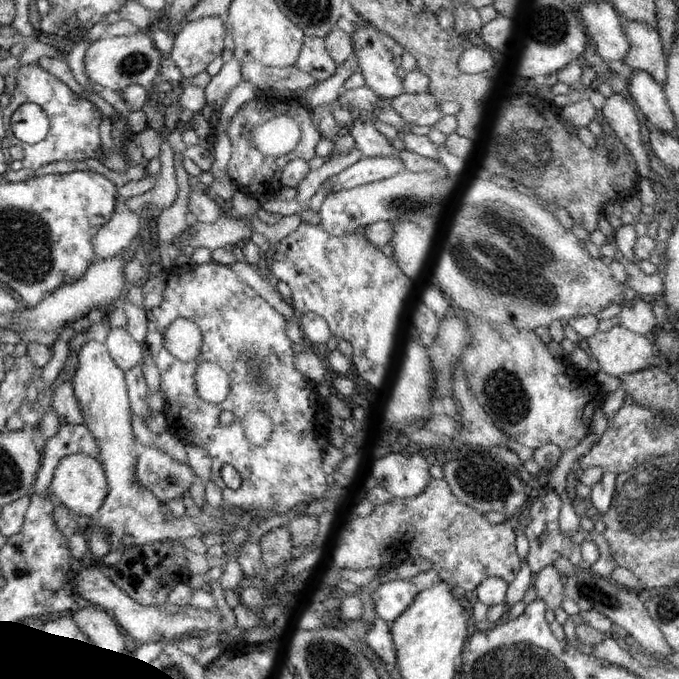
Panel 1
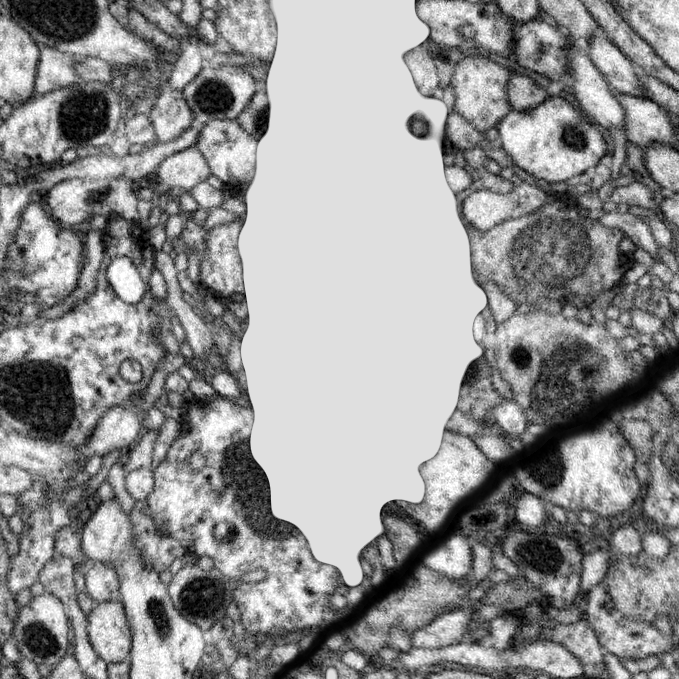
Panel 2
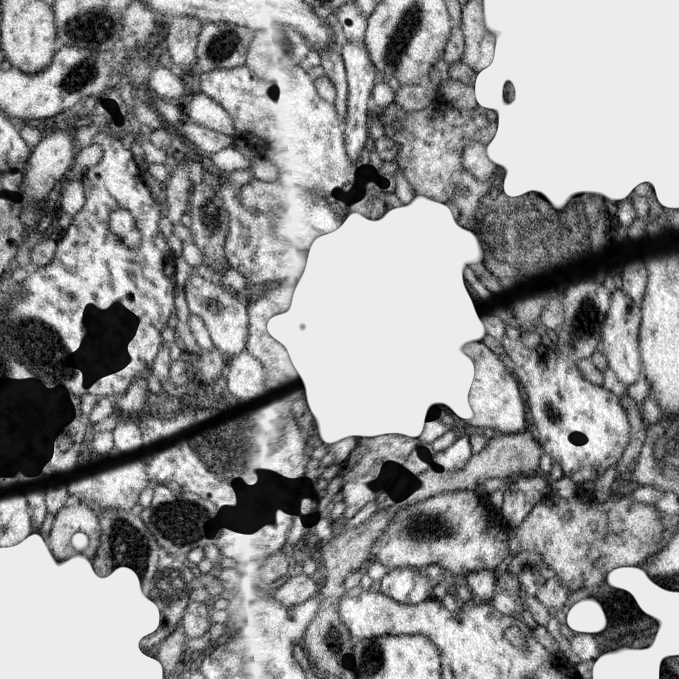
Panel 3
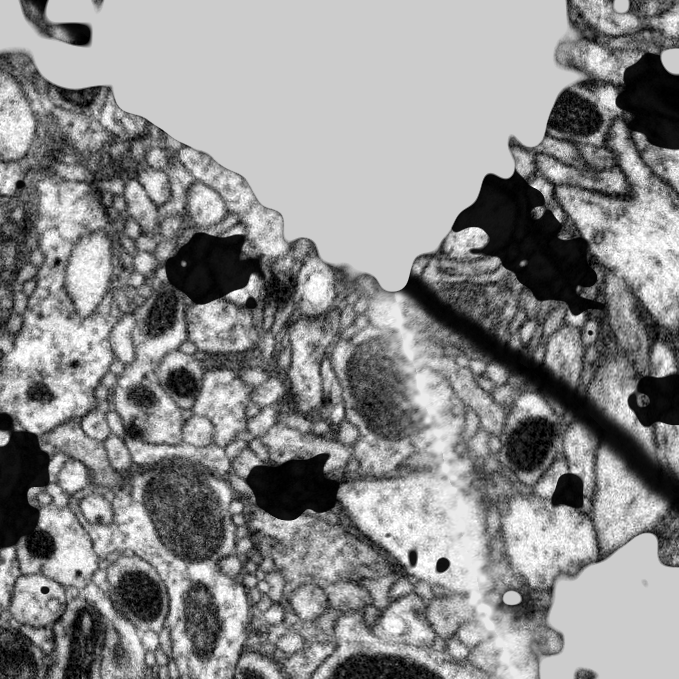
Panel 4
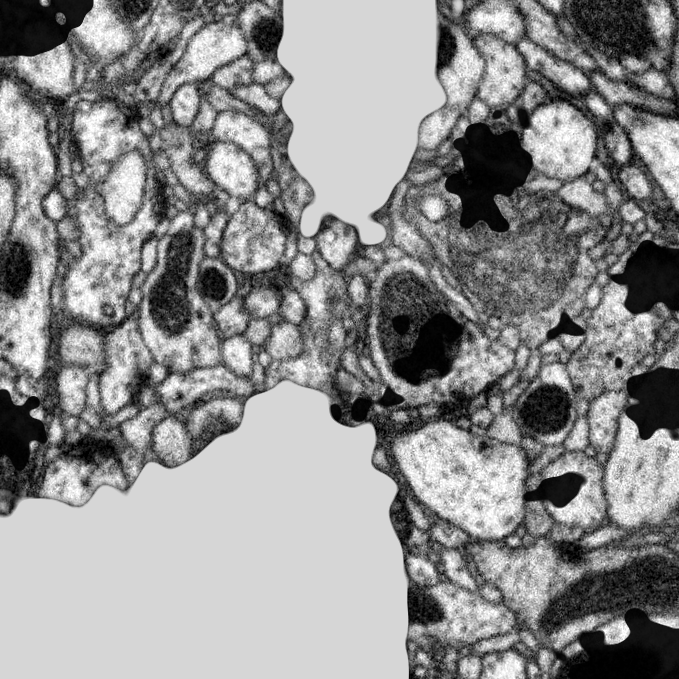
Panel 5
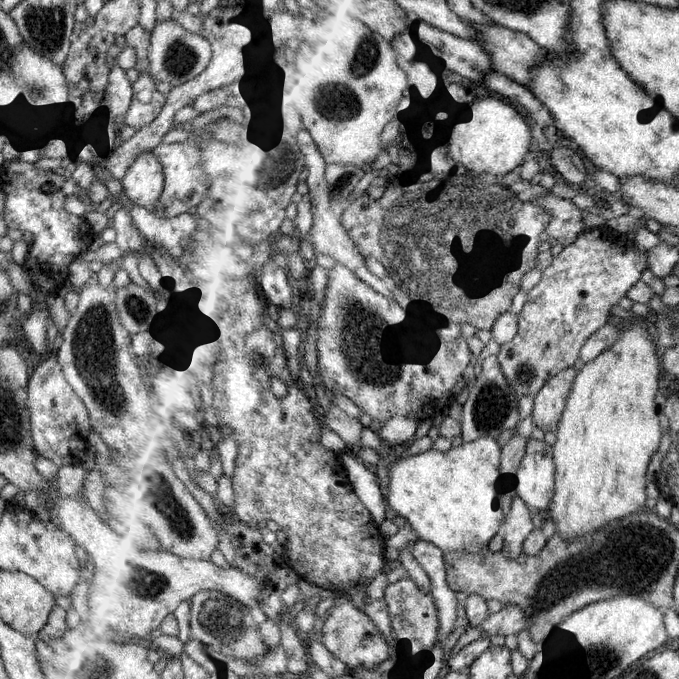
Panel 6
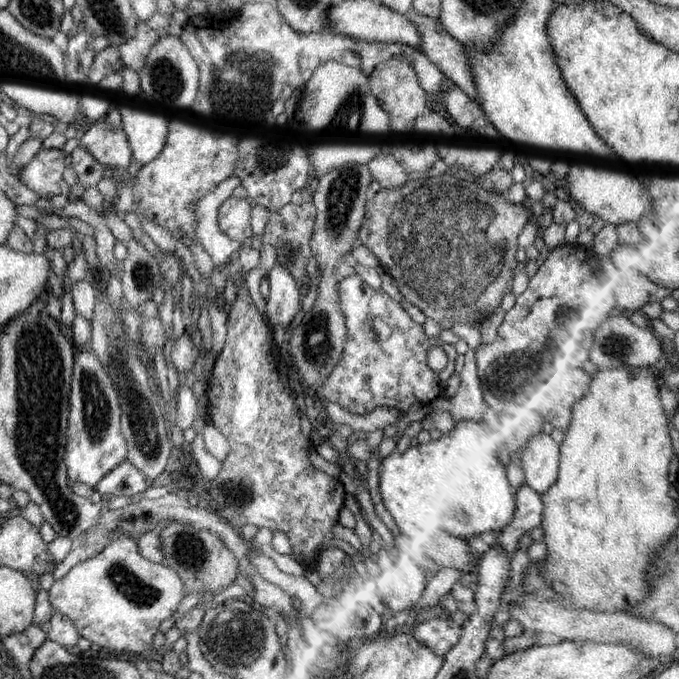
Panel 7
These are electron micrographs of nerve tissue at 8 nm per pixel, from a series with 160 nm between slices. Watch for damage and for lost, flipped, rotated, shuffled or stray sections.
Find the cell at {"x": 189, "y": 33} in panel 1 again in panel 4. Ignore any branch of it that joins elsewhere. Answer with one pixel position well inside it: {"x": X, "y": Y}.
{"x": 206, "y": 208}

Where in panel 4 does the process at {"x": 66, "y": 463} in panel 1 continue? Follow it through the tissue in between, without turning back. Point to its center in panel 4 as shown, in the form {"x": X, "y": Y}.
{"x": 40, "y": 601}

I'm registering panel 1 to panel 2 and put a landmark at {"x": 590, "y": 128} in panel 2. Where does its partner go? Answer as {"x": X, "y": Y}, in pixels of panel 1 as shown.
{"x": 570, "y": 29}

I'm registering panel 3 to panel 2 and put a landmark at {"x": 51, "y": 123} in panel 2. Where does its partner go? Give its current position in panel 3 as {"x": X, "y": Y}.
{"x": 53, "y": 69}

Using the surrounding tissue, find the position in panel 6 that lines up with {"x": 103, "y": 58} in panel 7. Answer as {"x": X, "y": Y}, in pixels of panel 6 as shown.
{"x": 105, "y": 57}

